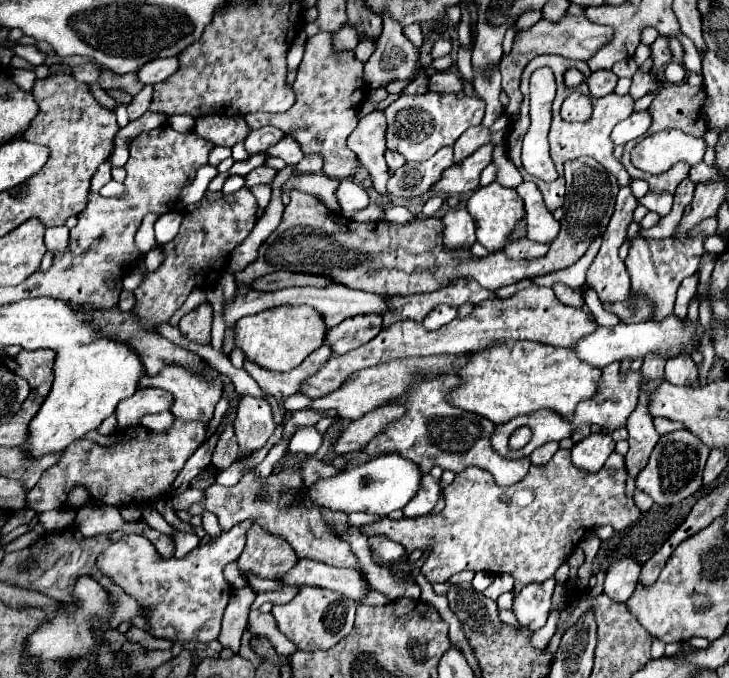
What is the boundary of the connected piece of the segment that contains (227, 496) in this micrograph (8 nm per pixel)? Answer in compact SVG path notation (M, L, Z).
M285 452L285 464L281 466L279 472L273 472L267 478L259 478L255 474L255 466L243 472L243 478L231 486L219 486L213 484L205 490L205 498L199 504L193 504L189 508L189 512L193 516L201 514L203 510L213 512L219 518L219 524L223 530L233 528L237 522L241 520L253 520L257 524L261 524L263 528L267 528L271 534L279 534L283 536L291 548L295 550L295 554L299 558L313 558L331 566L343 566L343 568L359 568L355 554L351 552L349 544L337 536L331 536L331 532L327 532L327 528L323 528L323 520L319 516L319 508L315 504L311 504L307 498L297 500L295 504L287 504L281 506L281 498L285 492L295 492L295 494L303 494L305 484L299 472L299 466L303 464L303 458L307 458L307 454L293 454L293 452Z

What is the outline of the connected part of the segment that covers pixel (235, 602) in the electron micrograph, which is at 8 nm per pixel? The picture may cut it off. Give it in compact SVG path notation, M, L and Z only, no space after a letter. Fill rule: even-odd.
M251 586L239 588L233 592L225 609L219 642L225 648L231 648L235 654L239 652L243 632L248 623L250 606L257 598L257 592Z

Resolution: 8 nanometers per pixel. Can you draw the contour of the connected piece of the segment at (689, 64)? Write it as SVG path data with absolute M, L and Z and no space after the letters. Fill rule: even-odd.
M679 39L684 48L684 57L683 57L683 65L686 70L692 73L697 73L702 75L701 68L701 59L699 52L694 46L694 43L690 39Z

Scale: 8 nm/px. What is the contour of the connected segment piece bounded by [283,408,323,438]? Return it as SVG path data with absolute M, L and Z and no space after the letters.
M303 408L303 410L297 410L297 412L293 412L291 418L287 420L285 430L283 430L283 436L291 438L297 426L311 426L311 424L317 424L321 418L323 418L323 416L321 416L319 412L315 414L313 410L305 410L305 408Z

